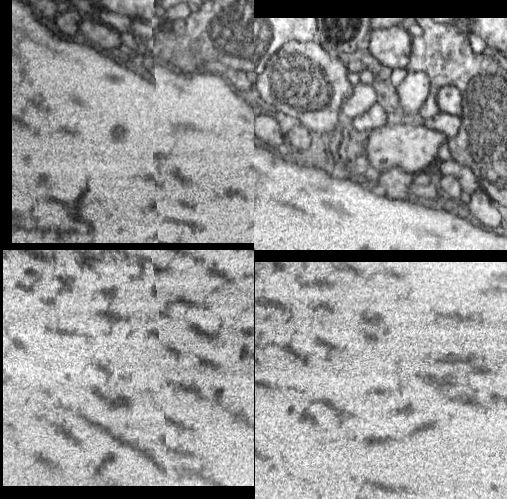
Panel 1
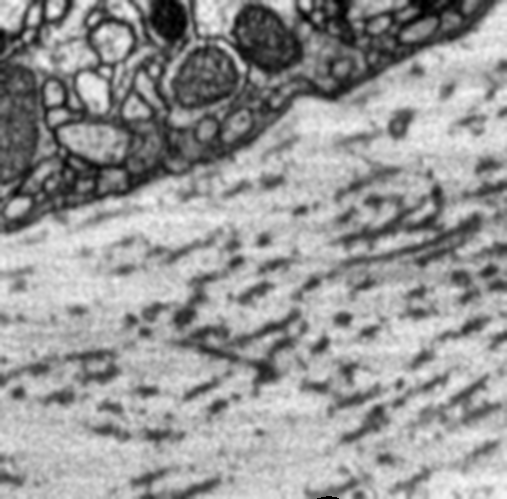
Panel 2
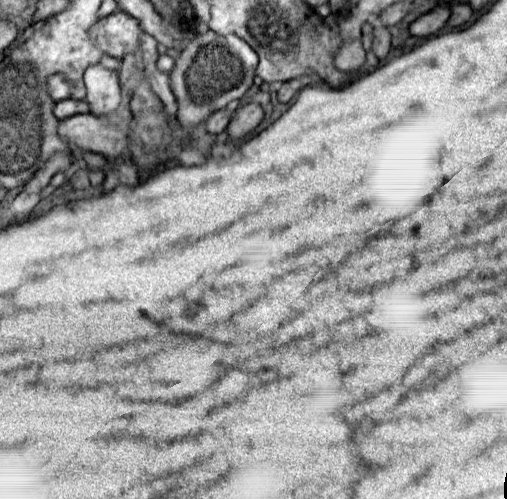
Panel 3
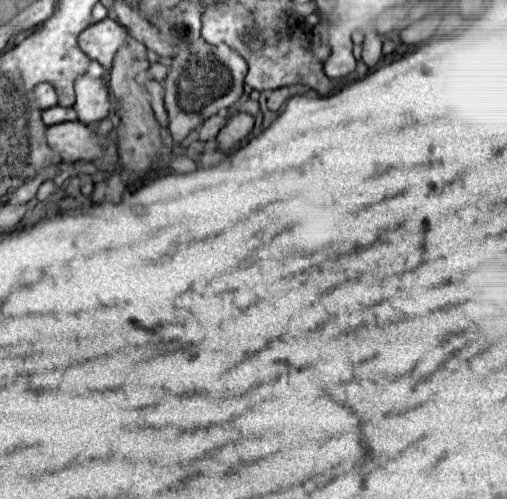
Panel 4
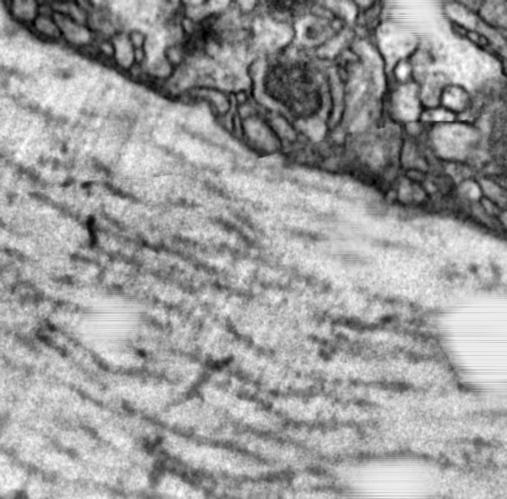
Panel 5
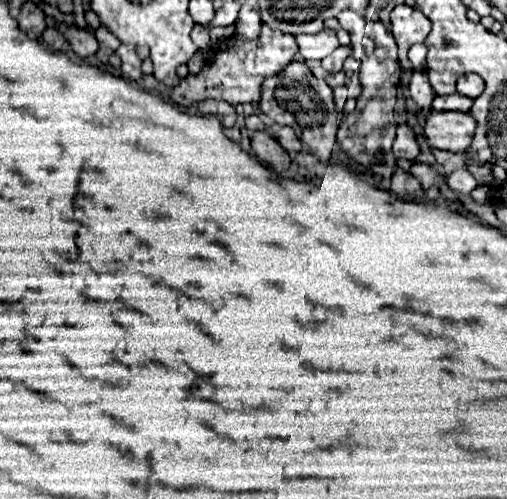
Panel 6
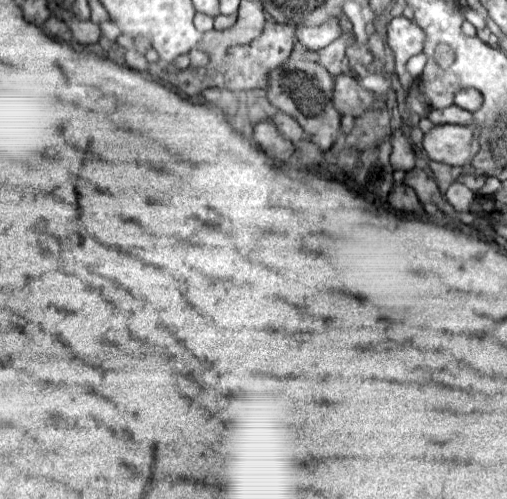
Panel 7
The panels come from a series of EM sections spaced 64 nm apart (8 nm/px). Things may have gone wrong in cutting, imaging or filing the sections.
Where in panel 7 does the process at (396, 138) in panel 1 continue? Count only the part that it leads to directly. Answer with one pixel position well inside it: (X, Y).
(447, 145)

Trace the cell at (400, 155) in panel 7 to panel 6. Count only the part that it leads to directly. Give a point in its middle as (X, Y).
(406, 146)

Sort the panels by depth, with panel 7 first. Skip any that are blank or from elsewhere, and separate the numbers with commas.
7, 6, 5, 4, 3, 2, 1

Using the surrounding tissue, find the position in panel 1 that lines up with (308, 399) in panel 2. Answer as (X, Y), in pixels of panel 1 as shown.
(201, 375)

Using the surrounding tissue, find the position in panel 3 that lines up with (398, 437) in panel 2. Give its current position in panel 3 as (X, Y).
(388, 445)

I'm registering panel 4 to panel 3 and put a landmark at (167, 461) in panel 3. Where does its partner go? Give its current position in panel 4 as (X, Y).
(177, 453)

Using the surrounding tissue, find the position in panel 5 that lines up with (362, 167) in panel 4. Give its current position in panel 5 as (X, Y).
(133, 169)

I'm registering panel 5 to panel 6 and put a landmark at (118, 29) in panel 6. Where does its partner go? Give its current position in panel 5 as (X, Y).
(110, 19)

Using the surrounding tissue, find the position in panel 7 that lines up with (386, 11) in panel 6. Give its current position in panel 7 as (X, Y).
(383, 23)

